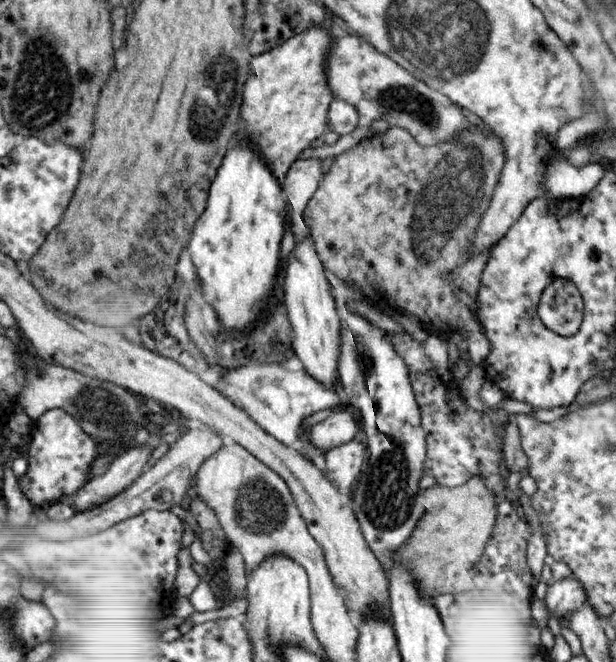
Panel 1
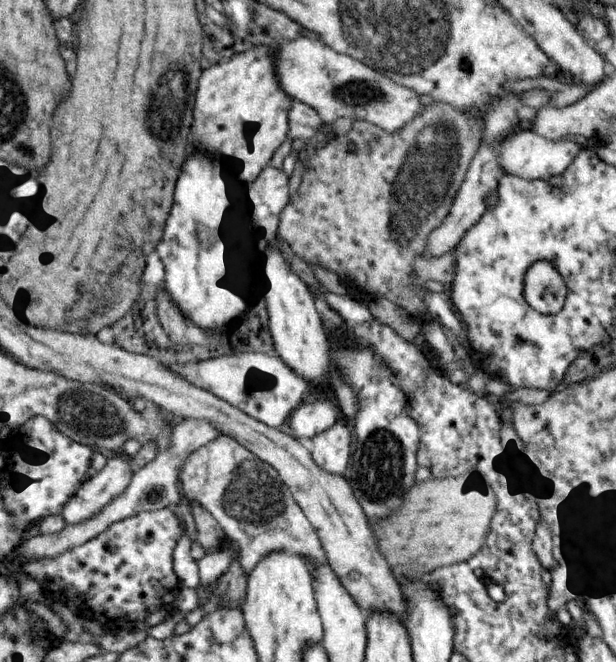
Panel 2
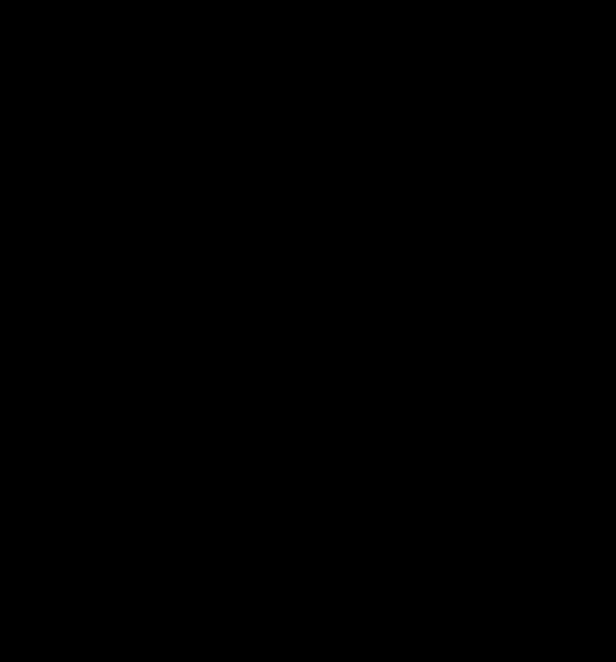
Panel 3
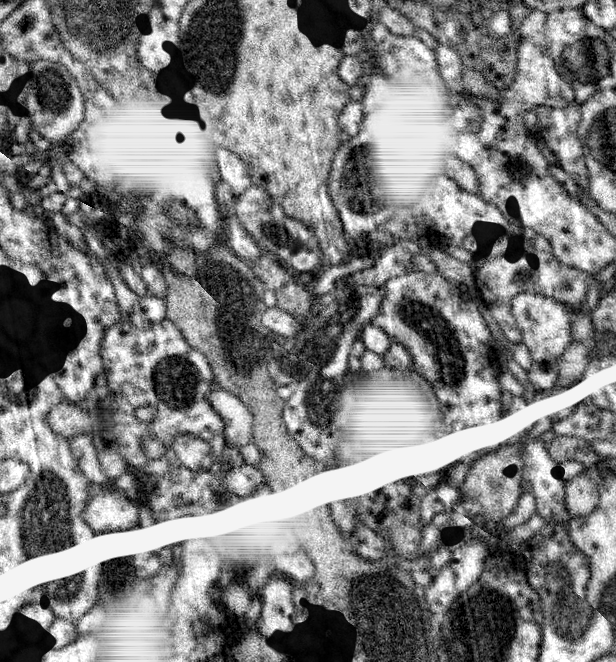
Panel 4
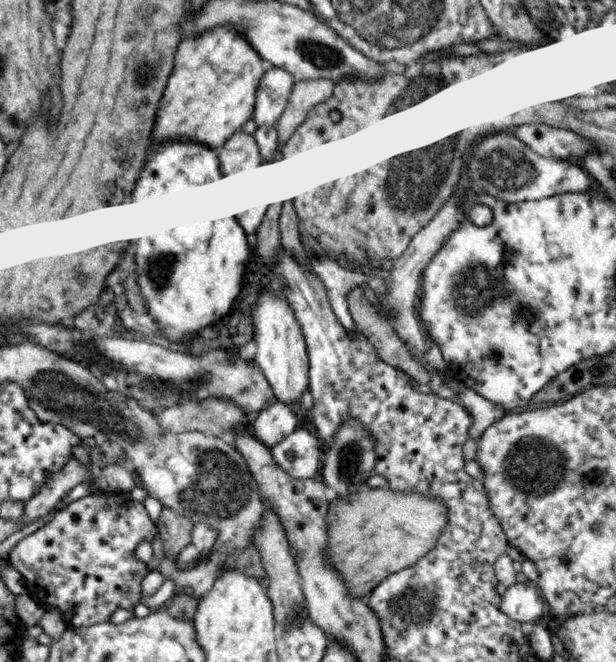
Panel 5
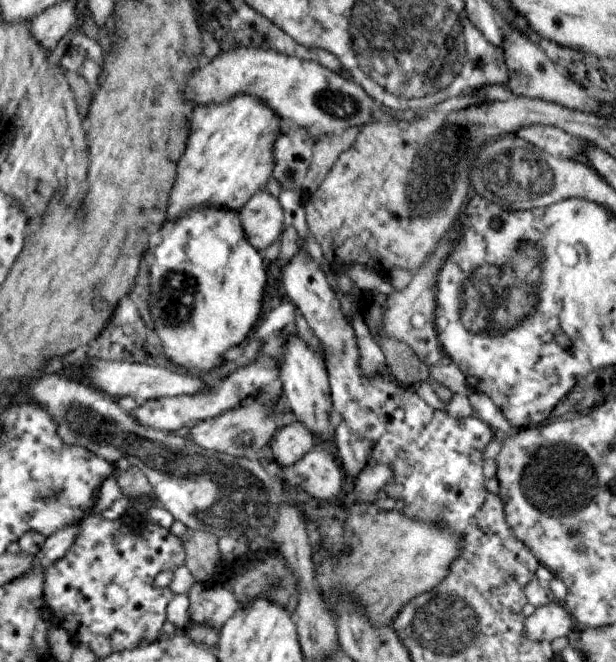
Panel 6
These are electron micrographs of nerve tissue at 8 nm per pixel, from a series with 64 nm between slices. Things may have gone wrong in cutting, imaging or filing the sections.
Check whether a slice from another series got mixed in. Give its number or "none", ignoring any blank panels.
4

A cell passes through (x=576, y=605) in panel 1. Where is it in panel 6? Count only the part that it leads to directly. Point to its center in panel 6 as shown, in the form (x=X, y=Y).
(x=551, y=622)

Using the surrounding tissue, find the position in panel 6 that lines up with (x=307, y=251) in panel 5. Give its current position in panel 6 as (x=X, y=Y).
(x=323, y=270)

